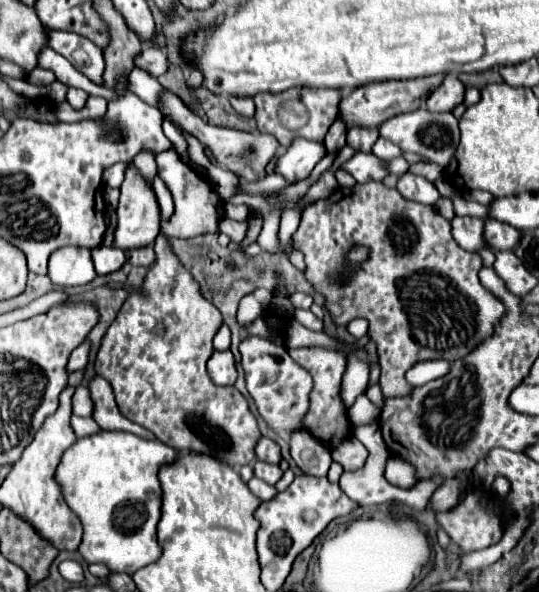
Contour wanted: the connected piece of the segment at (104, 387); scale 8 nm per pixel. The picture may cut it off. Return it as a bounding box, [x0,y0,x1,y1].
[89,376,155,438]

